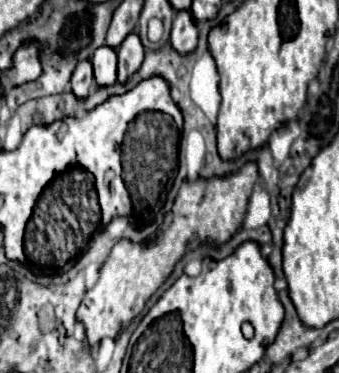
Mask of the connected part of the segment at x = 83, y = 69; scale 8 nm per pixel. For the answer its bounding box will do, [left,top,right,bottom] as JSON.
[71,60,93,98]

